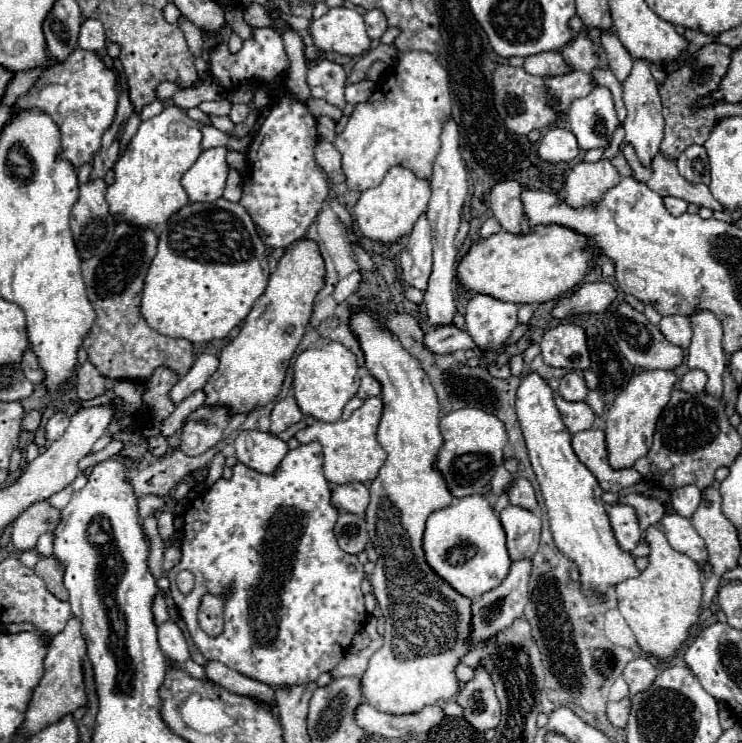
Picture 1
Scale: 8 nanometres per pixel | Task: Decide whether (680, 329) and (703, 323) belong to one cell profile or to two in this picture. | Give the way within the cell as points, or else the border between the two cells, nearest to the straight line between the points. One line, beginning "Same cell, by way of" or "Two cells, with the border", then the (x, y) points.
Two cells, with the border (685, 352), (687, 348), (690, 346), (693, 337), (693, 327), (690, 318)

